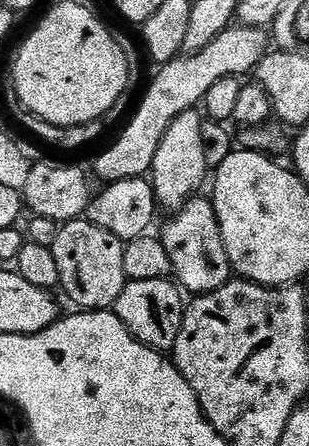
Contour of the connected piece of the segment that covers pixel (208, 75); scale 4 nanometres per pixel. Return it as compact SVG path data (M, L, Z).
M232 25L221 32L218 37L205 47L193 55L180 55L173 62L162 64L153 83L148 87L139 107L136 109L133 117L122 131L121 135L116 139L113 147L107 148L95 161L93 169L96 175L104 184L112 183L117 180L127 180L142 178L151 170L153 159L156 156L157 148L161 145L161 139L165 135L165 130L177 117L183 112L194 110L209 91L210 86L214 82L225 76L233 76L235 78L250 74L254 67L266 55L269 47L269 35L264 28L245 27L242 25Z

